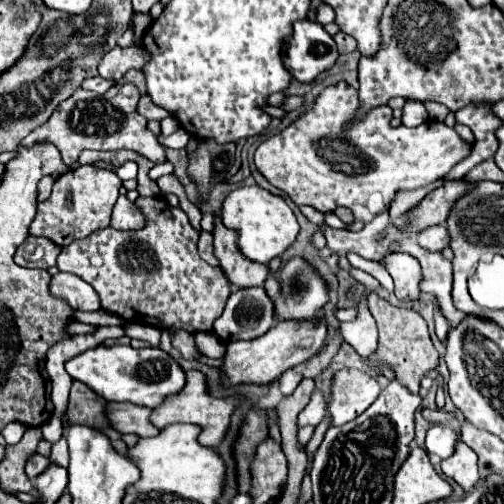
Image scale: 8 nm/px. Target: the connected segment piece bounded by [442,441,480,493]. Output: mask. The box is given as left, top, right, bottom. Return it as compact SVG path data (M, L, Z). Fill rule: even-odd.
M462 441L458 443L454 455L450 459L442 461L442 473L450 479L454 479L466 493L478 483L478 457L466 447Z

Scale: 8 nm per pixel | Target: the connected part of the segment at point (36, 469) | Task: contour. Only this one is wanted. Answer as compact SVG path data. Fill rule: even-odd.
M32 455L32 457L28 459L28 463L26 463L26 475L28 475L30 479L34 479L34 477L38 477L40 473L44 473L44 471L48 469L48 465L50 465L48 457Z

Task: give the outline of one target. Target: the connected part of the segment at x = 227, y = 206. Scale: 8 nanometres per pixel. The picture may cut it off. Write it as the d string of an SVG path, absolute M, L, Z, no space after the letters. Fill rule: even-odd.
M254 185L254 187L238 187L234 189L222 203L222 223L238 233L238 249L242 257L254 263L268 263L274 257L282 255L296 239L300 225L286 205L286 201L270 191Z

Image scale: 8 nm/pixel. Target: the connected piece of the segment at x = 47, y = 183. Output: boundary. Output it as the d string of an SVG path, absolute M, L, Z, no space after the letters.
M45 176L39 181L37 186L37 192L38 192L37 203L38 204L48 199L48 197L51 194L53 184L54 184L54 179L52 179L51 176Z

